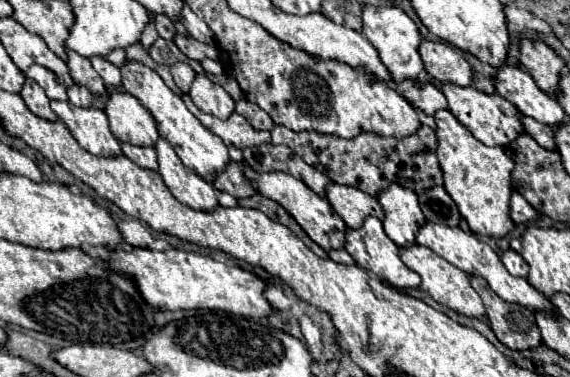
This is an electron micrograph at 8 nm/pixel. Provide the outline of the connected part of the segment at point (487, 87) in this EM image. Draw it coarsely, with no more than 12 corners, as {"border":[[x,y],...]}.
{"border":[[473,73],[473,87],[483,93],[495,93],[493,81]]}

